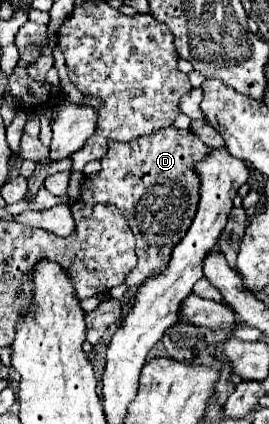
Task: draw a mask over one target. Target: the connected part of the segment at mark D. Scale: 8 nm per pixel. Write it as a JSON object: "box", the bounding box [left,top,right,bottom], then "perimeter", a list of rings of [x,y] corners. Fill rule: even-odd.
{"box":[80,126,210,288],"perimeter":[[[172,126],[160,128],[132,142],[108,140],[102,170],[84,178],[80,200],[84,204],[114,204],[122,210],[136,236],[138,264],[124,280],[128,288],[138,288],[148,278],[166,270],[172,248],[184,238],[196,214],[198,178],[192,170],[192,162],[204,158],[208,150],[210,148],[190,130],[176,130]]]}

